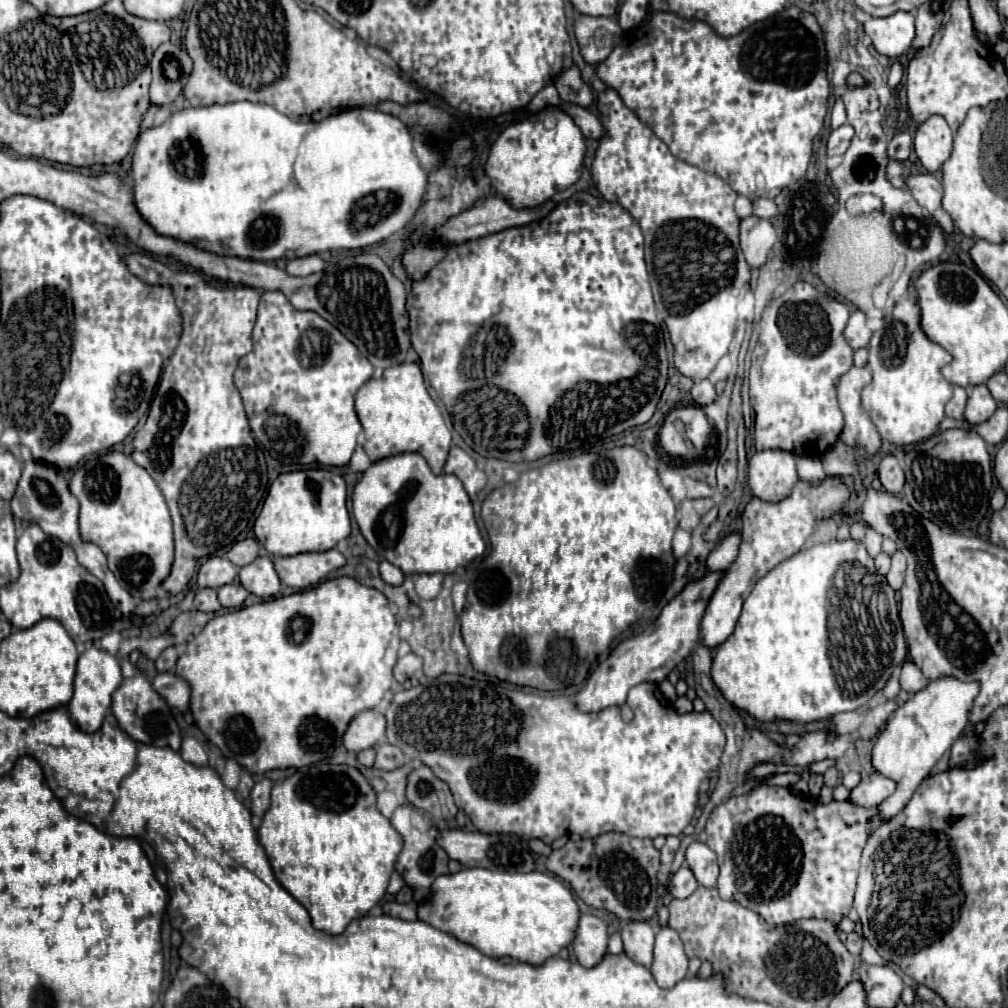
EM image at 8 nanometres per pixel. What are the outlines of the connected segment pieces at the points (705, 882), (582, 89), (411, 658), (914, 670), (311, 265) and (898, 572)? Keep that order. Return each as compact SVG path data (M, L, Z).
M695 840L695 842L687 848L685 862L687 862L687 866L693 870L697 882L699 882L701 886L713 888L713 886L717 884L717 876L719 876L717 856L713 854L713 850L709 850L707 844Z
M571 66L569 70L565 70L557 80L555 80L555 88L561 96L563 102L571 102L577 106L591 106L593 104L593 90L589 88L589 84L581 78L581 72L577 66Z
M407 654L407 656L403 656L403 658L399 658L397 660L397 666L395 666L395 680L397 682L405 682L407 678L411 678L417 670L421 670L421 658L417 656L417 654Z
M907 660L901 666L901 688L907 690L909 694L919 692L921 688L925 688L929 684L929 680L923 676L923 672L919 670L919 666L911 660Z
M311 254L311 256L305 256L305 258L289 260L287 262L287 272L293 274L293 276L309 276L317 270L323 270L325 264L327 264L325 258L321 258L319 254Z
M895 552L895 556L891 558L891 570L885 576L889 586L893 590L899 590L903 586L903 578L905 578L905 556L901 552Z

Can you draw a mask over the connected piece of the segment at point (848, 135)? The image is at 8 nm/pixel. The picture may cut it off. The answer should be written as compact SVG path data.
M843 124L841 128L833 130L829 140L827 140L827 156L837 156L843 154L849 148L849 142L853 138L853 128L849 124Z

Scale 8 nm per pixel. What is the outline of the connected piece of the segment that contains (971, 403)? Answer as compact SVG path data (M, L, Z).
M985 384L981 386L973 386L969 390L969 400L967 400L967 408L965 408L965 418L971 424L981 424L987 418L993 416L993 412L997 410L997 400L991 396L991 392L987 390Z

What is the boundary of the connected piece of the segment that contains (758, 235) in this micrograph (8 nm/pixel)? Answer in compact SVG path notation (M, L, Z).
M749 216L741 220L741 250L751 268L761 268L773 254L773 244L777 242L775 228L769 220Z

